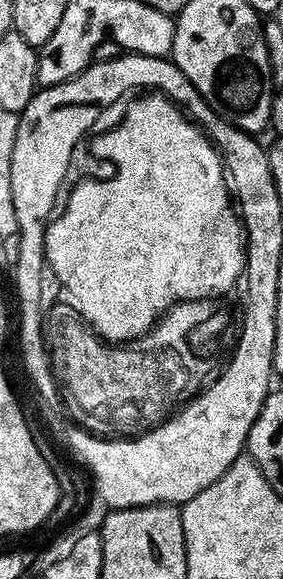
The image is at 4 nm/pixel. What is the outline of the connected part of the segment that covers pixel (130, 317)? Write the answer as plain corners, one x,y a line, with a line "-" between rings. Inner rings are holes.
162,94
140,95
135,98
135,108
131,108
131,116
121,117
110,127
111,136
95,140
95,152
99,152
99,156
111,156
111,160
119,164
119,180
115,180
115,184
83,184
83,188
79,188
79,192
71,196
71,208
59,212
48,223
45,254
48,269
52,273
55,271
56,278
63,283
62,291
79,296
79,300
83,300
83,304
78,304
75,308
84,312
85,318
95,320
95,324
99,324
99,328
103,328
107,336
116,339
119,336
135,336
135,332
143,332
143,328
147,328
147,324
155,320
155,312
159,312
159,308
167,308
167,304
171,304
171,300
179,300
179,296
203,296
203,292
227,288
227,284
235,280
235,272
239,272
239,247
245,242
245,233
236,209
227,208
227,200
229,204
227,178
223,161
215,145
168,97

